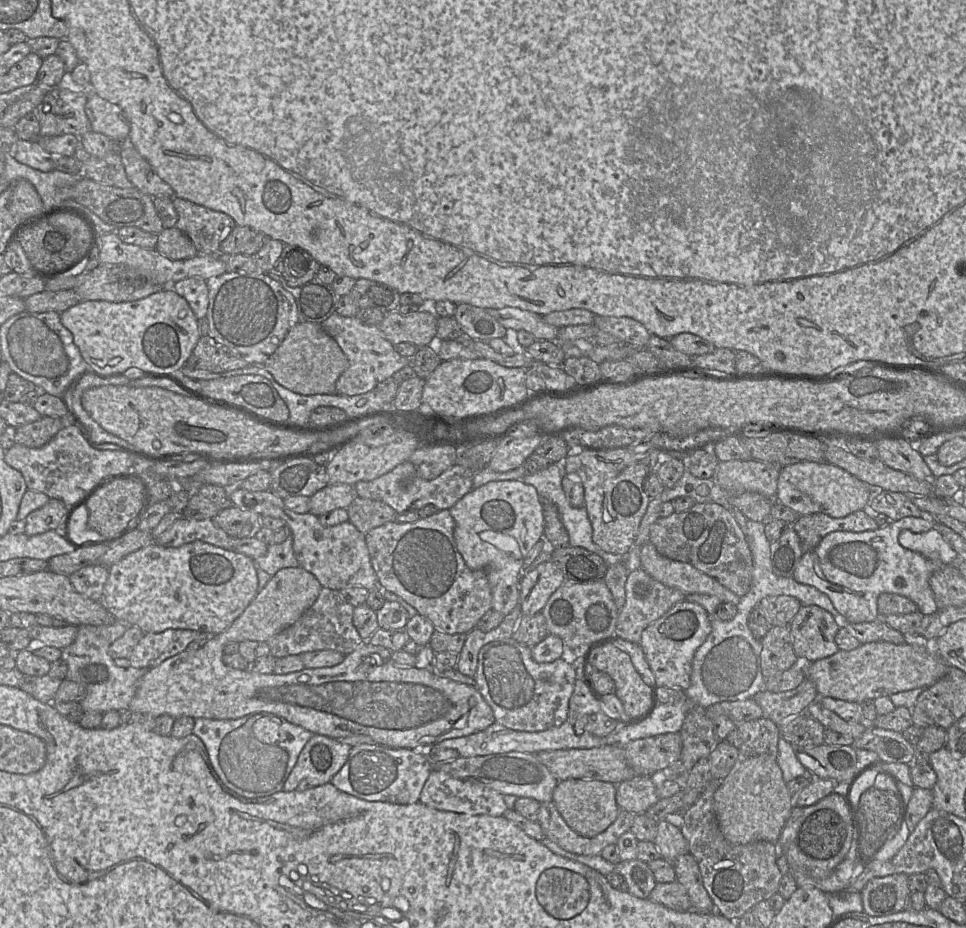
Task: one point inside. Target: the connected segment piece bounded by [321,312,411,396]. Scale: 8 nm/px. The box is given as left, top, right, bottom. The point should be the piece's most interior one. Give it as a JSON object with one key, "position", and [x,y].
{"position":[372,358]}

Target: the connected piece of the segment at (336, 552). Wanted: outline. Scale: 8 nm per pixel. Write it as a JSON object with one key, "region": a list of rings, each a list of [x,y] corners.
{"region":[[[224,487],[224,489],[233,502],[233,506],[283,520],[291,531],[293,550],[300,567],[313,574],[322,587],[341,590],[345,587],[359,586],[371,590],[381,585],[372,566],[365,534],[351,522],[323,526],[318,516],[310,512],[299,514],[288,509],[284,504],[284,499],[270,490],[248,491],[241,487]]]}

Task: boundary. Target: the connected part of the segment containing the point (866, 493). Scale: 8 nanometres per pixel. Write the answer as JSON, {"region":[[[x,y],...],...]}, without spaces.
{"region":[[[799,462],[784,466],[778,478],[776,501],[793,509],[801,516],[825,513],[843,518],[863,510],[871,501],[873,489],[848,471],[828,462]]]}

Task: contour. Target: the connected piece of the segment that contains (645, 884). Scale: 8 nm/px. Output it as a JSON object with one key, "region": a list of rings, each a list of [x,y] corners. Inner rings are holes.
{"region":[[[638,858],[629,861],[620,861],[615,865],[617,873],[627,882],[629,893],[641,899],[647,899],[657,882],[648,864]]]}

